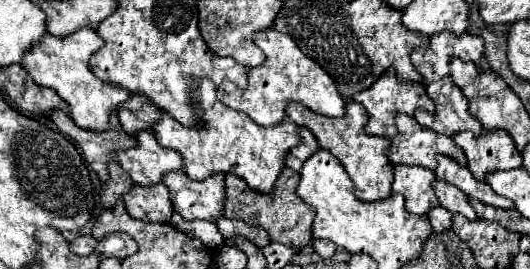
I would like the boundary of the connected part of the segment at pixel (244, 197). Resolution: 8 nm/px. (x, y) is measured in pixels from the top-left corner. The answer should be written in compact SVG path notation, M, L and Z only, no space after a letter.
M289 167L283 169L283 173L279 175L279 181L275 183L275 189L267 195L247 189L247 183L235 175L225 175L225 185L227 185L225 217L241 219L241 221L247 221L249 225L263 227L269 233L269 241L277 241L283 245L289 243L295 251L301 251L307 245L313 245L311 227L313 227L313 219L315 219L315 209L297 195L299 175L295 171L291 171Z

